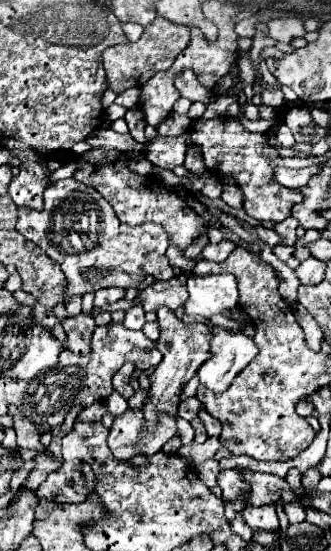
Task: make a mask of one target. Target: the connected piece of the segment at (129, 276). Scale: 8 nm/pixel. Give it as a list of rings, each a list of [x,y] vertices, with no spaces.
[[[74,178],[58,180],[46,188],[42,212],[18,208],[16,230],[62,266],[68,278],[66,300],[108,286],[136,288],[146,274],[156,280],[174,276],[166,258],[170,236],[160,224],[122,224],[102,194]]]

